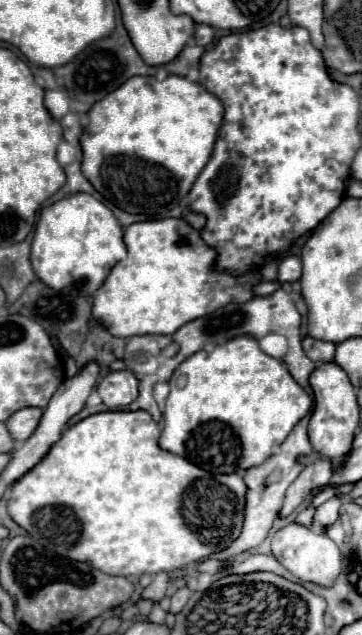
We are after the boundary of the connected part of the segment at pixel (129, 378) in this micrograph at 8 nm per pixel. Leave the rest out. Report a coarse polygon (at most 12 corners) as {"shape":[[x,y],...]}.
{"shape":[[110,371],[96,387],[110,409],[138,397],[132,371]]}

